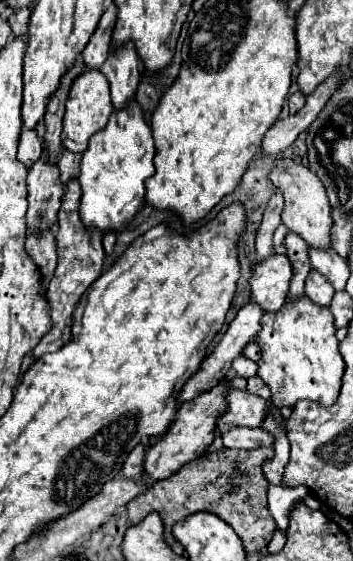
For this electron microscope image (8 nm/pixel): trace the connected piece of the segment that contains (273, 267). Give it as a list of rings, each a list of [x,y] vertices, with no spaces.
[[[274,255],[258,263],[250,279],[252,301],[256,301],[264,311],[276,313],[286,303],[292,275],[290,259],[286,259],[286,255]]]

